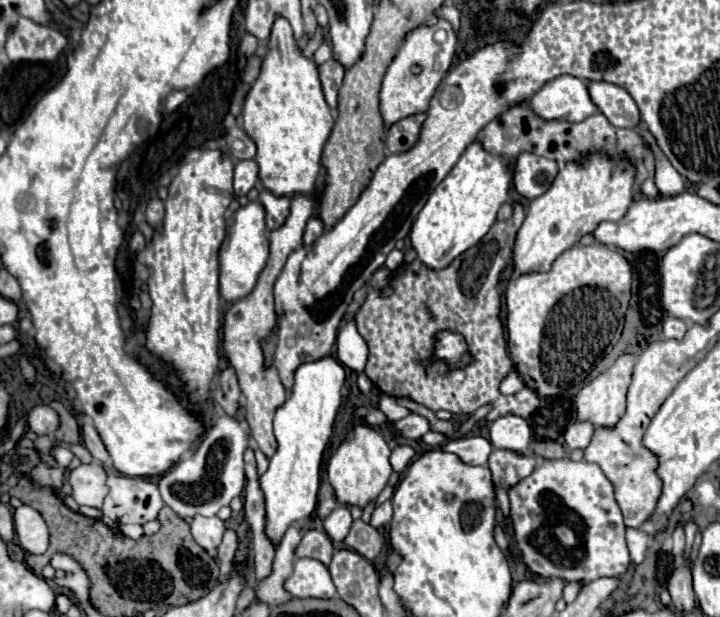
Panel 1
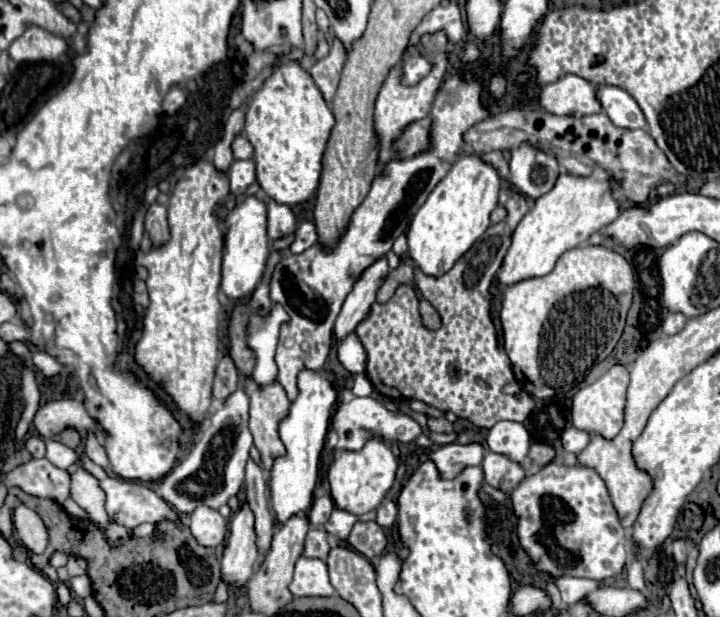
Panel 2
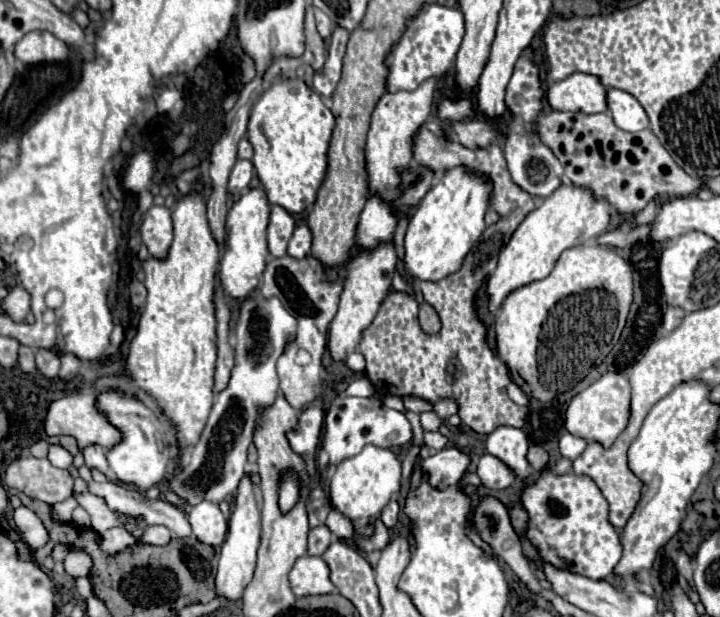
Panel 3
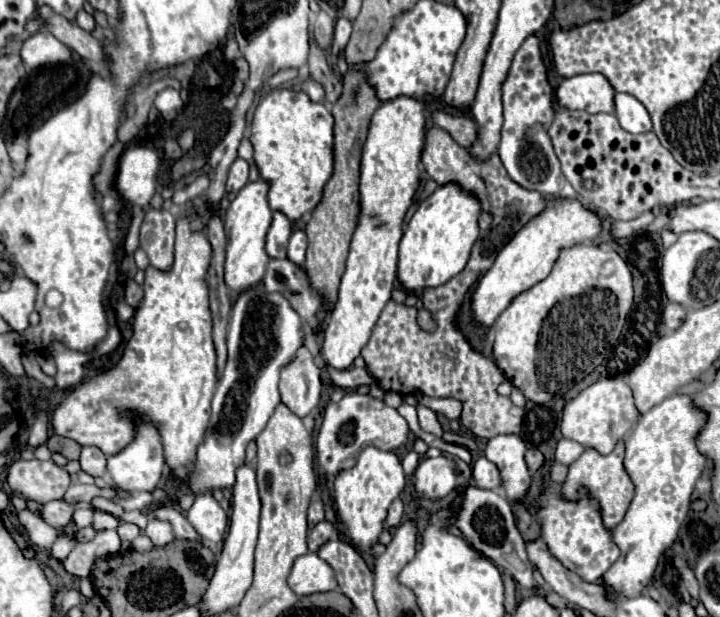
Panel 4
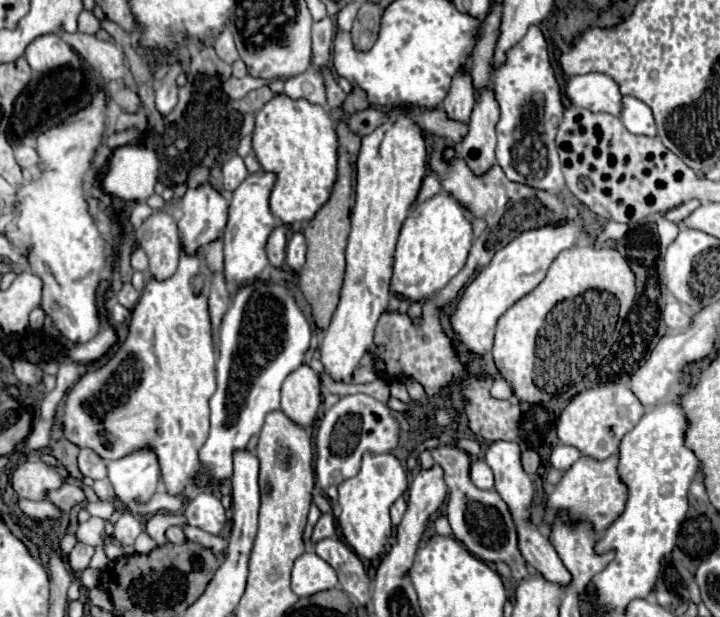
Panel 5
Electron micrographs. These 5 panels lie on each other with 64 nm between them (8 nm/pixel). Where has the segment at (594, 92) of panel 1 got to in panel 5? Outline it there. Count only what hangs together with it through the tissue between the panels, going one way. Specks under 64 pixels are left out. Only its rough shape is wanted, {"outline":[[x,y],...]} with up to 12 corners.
{"outline":[[622,98],[620,120],[632,134],[656,136],[652,110]]}

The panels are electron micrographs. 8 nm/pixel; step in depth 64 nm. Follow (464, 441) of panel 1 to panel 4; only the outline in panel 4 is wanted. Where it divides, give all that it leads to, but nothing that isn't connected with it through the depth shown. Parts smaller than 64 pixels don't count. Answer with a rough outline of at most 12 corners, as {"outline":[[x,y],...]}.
{"outline":[[450,454],[420,460],[418,494],[442,500],[454,490],[458,464]]}

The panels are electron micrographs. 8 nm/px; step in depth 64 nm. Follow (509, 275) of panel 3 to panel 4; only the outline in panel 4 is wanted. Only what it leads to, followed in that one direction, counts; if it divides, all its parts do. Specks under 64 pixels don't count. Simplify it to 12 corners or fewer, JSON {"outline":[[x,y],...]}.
{"outline":[[548,202],[498,252],[472,298],[490,326],[550,274],[560,250],[594,240],[600,212]]}

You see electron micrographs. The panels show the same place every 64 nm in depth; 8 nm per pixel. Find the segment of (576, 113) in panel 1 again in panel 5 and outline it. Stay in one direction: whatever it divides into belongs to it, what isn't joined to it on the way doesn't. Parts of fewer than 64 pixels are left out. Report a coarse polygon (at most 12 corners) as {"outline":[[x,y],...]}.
{"outline":[[606,74],[572,76],[572,106],[618,116],[622,94]]}

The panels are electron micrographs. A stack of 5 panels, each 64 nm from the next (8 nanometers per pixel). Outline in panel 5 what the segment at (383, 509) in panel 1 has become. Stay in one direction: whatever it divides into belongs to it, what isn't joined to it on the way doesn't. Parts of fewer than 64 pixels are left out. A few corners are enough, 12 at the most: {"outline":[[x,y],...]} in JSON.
{"outline":[[404,498],[392,504],[390,508],[392,526],[398,526],[404,512]]}

